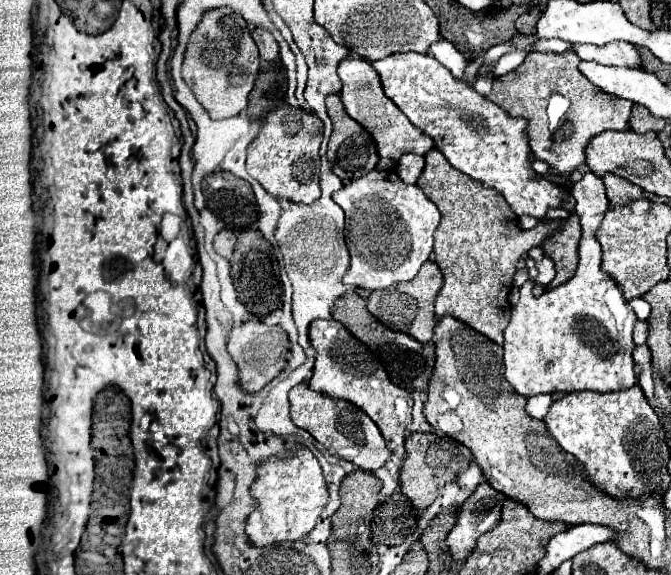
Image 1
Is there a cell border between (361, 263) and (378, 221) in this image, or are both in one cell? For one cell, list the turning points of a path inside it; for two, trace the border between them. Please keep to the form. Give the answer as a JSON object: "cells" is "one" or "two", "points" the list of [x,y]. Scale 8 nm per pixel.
{"cells":"one","points":[[364,242]]}

